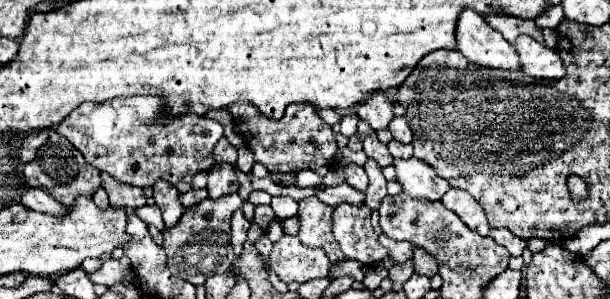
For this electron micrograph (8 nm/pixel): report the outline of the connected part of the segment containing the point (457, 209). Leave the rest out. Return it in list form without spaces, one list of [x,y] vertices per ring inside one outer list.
[[[451,187],[451,189],[443,195],[441,201],[443,201],[443,205],[445,205],[449,211],[457,213],[467,227],[475,229],[475,231],[481,233],[481,235],[489,235],[491,227],[489,227],[489,223],[487,223],[487,215],[485,215],[483,207],[481,207],[467,191]]]

